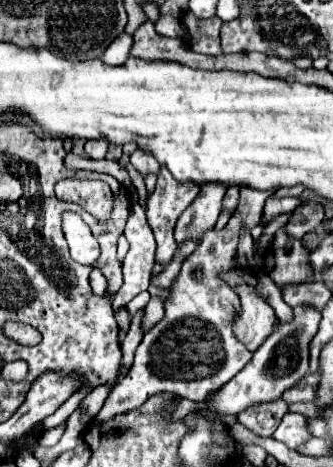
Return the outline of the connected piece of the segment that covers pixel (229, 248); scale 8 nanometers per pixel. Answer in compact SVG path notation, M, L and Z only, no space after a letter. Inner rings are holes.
M243 185L239 213L235 217L231 217L231 221L227 223L225 229L221 229L221 231L211 229L203 235L203 243L183 261L179 275L173 279L173 283L169 287L169 297L165 299L165 317L157 325L153 325L149 329L149 333L145 333L141 345L135 351L135 363L133 363L131 371L125 375L123 381L117 383L115 391L111 391L111 395L107 397L107 403L99 411L97 419L109 419L121 411L133 411L133 409L141 407L149 395L159 393L159 391L171 391L181 397L187 397L189 401L201 403L201 401L209 399L209 395L219 391L227 381L231 381L245 367L245 363L251 359L251 353L245 351L245 347L241 347L241 343L237 343L237 339L233 339L233 329L231 329L233 315L237 313L237 307L239 307L237 293L231 287L225 287L225 283L221 283L221 279L217 279L217 275L221 271L225 271L225 267L229 267L229 259L237 251L239 231L253 229L261 221L263 205L273 193L275 193L275 189L257 191L257 189Z

